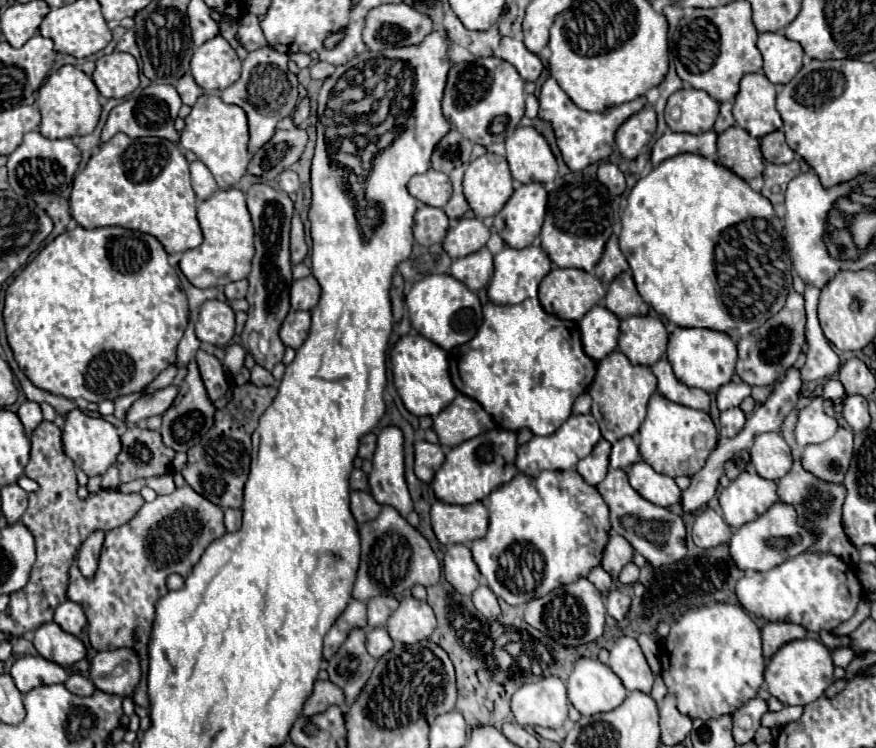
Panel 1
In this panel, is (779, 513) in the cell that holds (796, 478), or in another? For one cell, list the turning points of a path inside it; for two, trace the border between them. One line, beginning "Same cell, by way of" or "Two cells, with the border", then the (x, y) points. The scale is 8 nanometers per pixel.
Two cells, with the border (780, 500), (794, 507), (798, 515), (798, 526), (804, 527), (813, 533), (814, 543), (812, 550)

